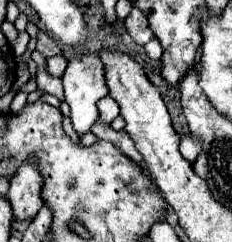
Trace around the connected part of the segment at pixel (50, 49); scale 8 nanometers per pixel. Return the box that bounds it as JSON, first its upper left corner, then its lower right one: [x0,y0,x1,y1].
[36,30,63,57]

